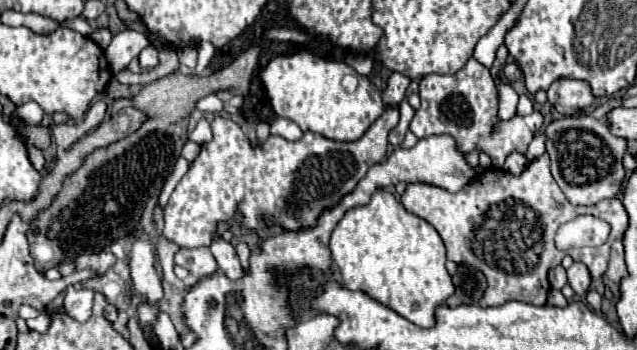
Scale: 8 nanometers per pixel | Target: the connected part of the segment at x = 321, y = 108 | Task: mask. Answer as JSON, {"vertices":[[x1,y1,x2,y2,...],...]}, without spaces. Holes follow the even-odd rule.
{"vertices":[[302,50,292,56,270,60,268,66,260,70,260,80,276,116,294,120,302,132,316,132,338,142,354,142,384,112,380,90,368,78,355,74,354,68,344,62,324,60],[346,91,352,94,346,94]]}

